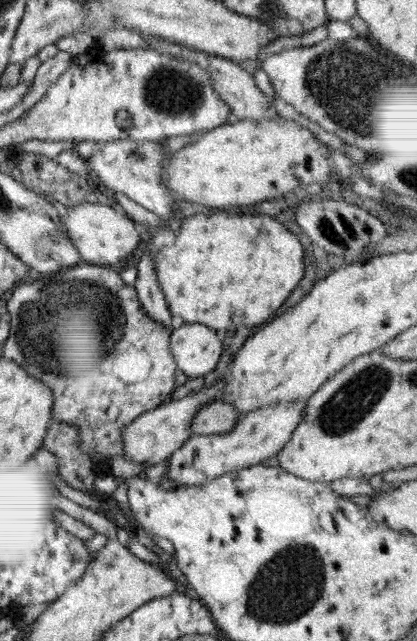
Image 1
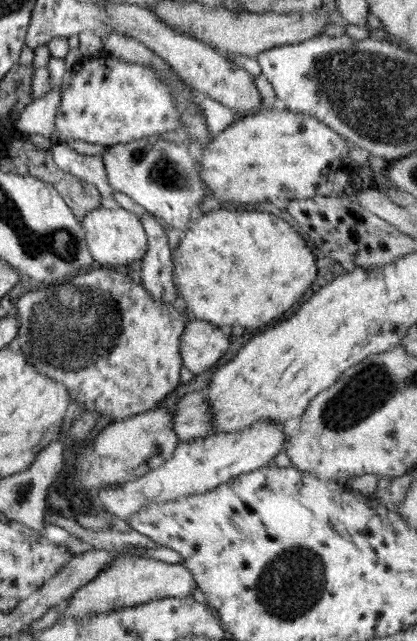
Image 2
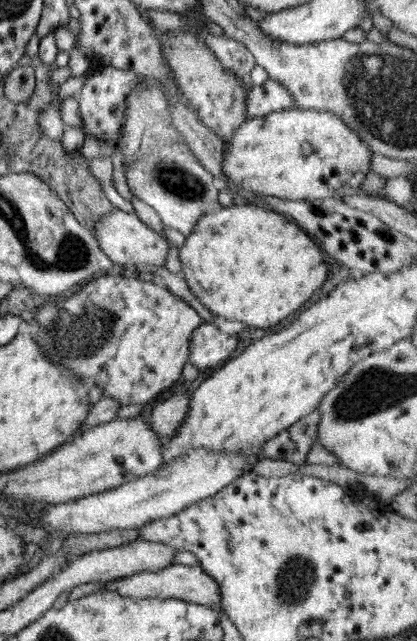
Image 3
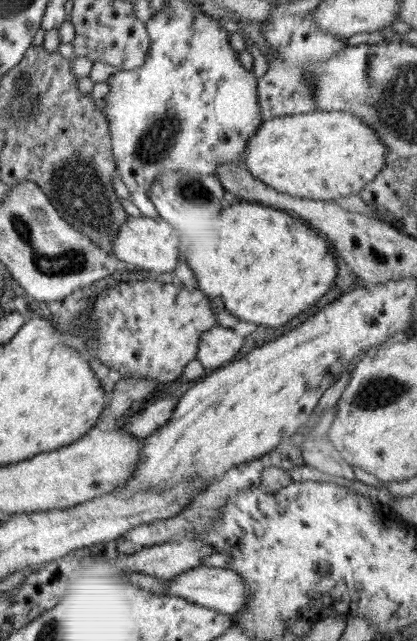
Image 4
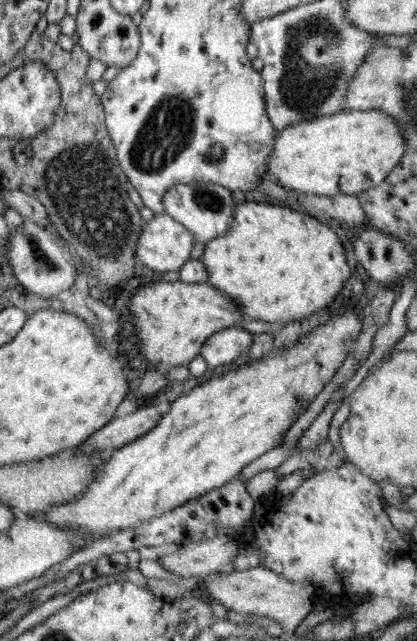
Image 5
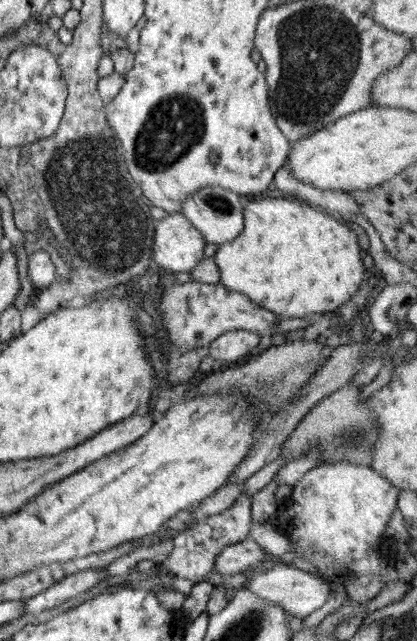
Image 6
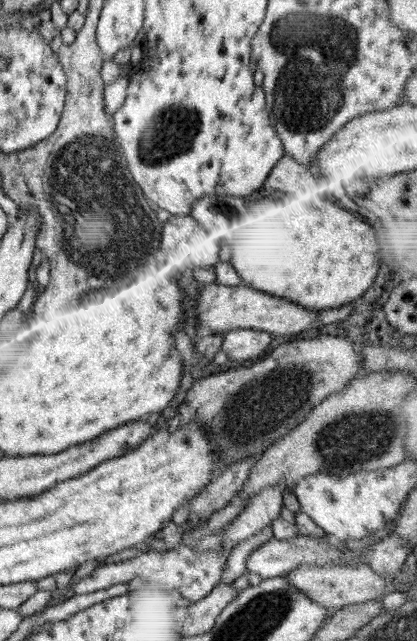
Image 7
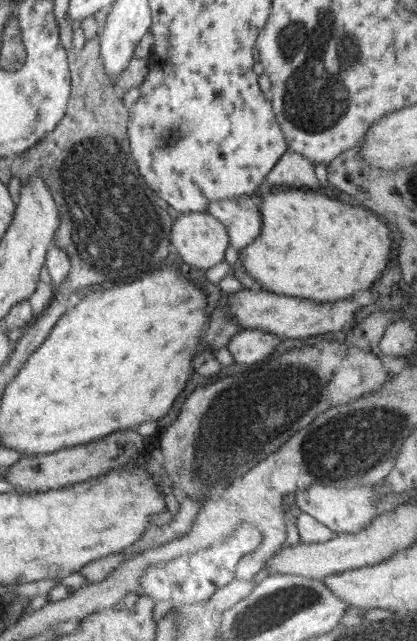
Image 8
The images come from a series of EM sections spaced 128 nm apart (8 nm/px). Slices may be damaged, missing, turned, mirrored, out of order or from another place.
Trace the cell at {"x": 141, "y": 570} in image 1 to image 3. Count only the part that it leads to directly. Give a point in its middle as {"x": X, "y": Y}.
{"x": 191, "y": 583}

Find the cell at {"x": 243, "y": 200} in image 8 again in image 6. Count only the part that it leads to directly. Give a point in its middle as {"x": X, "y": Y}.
{"x": 218, "y": 214}

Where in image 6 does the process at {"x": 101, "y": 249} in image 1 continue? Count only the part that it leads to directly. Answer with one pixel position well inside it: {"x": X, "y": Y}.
{"x": 177, "y": 247}

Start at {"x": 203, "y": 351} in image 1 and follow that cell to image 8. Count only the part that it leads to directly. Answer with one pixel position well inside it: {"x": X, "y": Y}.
{"x": 249, "y": 347}

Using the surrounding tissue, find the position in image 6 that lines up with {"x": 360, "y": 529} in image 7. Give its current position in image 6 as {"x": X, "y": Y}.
{"x": 356, "y": 531}

